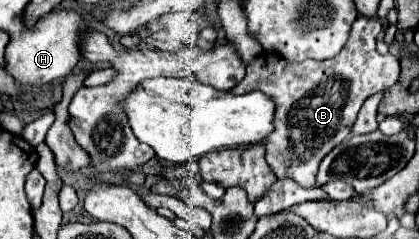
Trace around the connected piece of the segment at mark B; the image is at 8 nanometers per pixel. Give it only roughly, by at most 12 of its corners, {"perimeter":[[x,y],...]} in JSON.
{"perimeter":[[358,17],[338,57],[262,53],[232,93],[274,97],[266,161],[306,189],[362,103],[398,81]]}

